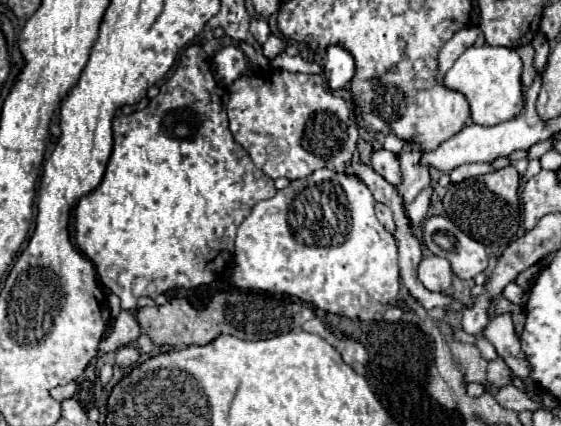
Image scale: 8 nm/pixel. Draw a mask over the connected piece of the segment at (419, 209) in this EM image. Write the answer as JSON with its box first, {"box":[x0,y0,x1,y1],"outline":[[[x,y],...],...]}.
{"box":[406,186,432,228],"outline":[[[428,186],[426,190],[422,190],[418,196],[416,196],[416,200],[406,208],[406,216],[410,218],[410,224],[412,224],[412,228],[414,226],[418,226],[422,220],[424,220],[424,216],[426,216],[426,206],[428,206],[428,202],[430,202],[430,194],[432,194],[432,188]]]}

